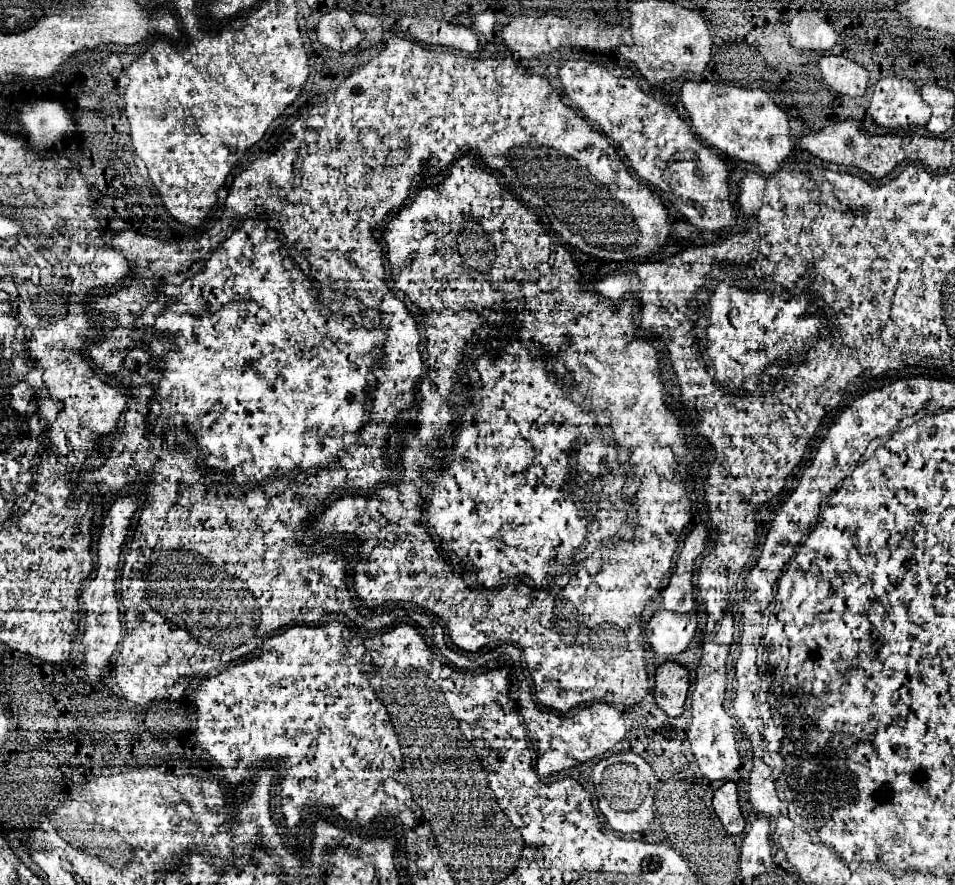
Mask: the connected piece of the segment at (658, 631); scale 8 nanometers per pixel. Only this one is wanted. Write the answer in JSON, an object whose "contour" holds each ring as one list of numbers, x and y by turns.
{"contour":[[659,610,651,616,645,626,645,638,649,648,659,656,681,654,695,636,697,616,695,612,679,614,669,610]]}

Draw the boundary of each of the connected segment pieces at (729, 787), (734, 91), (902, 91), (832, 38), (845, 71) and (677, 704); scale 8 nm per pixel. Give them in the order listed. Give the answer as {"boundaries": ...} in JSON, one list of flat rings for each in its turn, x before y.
{"boundaries":[[[733,782,723,784,713,794,713,809,729,833,742,834,744,832,745,820,741,814,737,788]],[[687,80,681,86,681,100,691,118,695,134,711,148,751,162,765,174,773,174,777,166,791,154,793,142,785,112,777,112,777,104,763,90,749,90,741,86,729,86,723,82,693,82]],[[883,76,871,86,869,114,885,128,925,126,931,118,919,90,903,76]],[[800,12,788,24,789,44,793,48,827,52,837,42,833,26,811,12]],[[831,54,821,56,819,70,823,80,839,94,857,97,867,92,867,80,869,80,867,70,847,60,845,56,831,56]],[[665,662,657,668,653,696,657,706,667,716,679,716,683,712,687,690,689,690,689,674,685,666,677,662]]]}

